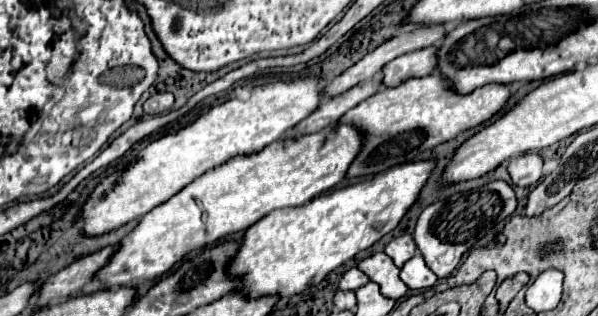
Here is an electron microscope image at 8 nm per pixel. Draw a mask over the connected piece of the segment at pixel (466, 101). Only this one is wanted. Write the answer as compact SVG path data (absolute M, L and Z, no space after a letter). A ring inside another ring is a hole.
M439 73L403 81L397 87L381 89L367 101L359 103L355 109L347 111L339 121L347 121L363 129L365 145L359 157L351 163L347 171L347 181L363 181L395 165L411 163L421 157L421 153L433 149L435 145L453 139L457 133L473 129L489 121L499 113L513 95L513 85L483 85L469 95L451 93L447 81Z

